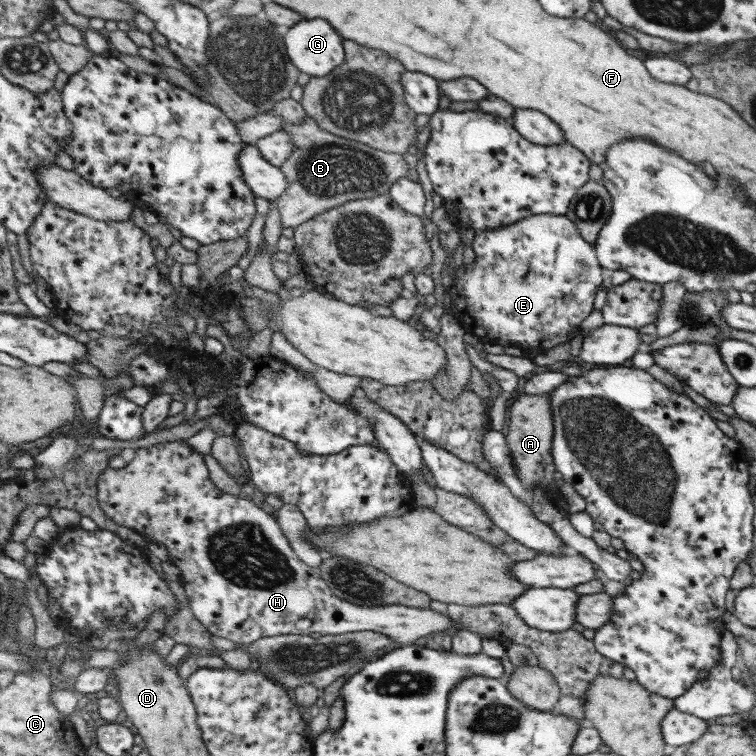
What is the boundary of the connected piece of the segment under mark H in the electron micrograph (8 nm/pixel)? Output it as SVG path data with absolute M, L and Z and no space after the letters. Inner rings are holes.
M186 441L158 443L152 447L138 448L135 450L134 458L124 468L113 469L106 467L99 474L97 480L97 500L100 509L105 512L108 518L114 520L115 523L134 529L138 534L148 538L150 541L166 546L169 561L177 565L178 570L181 572L180 580L182 584L185 584L185 594L190 602L189 605L193 610L193 615L208 629L211 636L215 635L216 637L230 640L236 644L250 644L260 638L279 636L282 634L310 635L312 632L319 632L320 635L330 635L371 630L372 632L384 634L390 637L390 639L394 639L396 643L402 644L402 647L405 647L412 645L420 637L443 632L451 626L456 626L459 630L464 629L457 620L451 620L448 615L442 615L442 613L432 611L429 608L414 608L399 604L365 607L352 604L350 601L342 600L334 596L334 593L329 589L329 585L322 580L322 577L312 571L311 566L308 566L297 557L297 554L290 546L289 540L282 532L276 518L266 513L266 510L258 508L249 498L238 498L238 496L231 496L230 494L221 492L210 479L208 468L204 463L204 459L202 459L202 454L194 451Z

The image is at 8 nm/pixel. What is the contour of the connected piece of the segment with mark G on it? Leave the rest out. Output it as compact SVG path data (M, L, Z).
M322 18L304 19L290 27L286 35L283 36L288 58L292 64L298 68L299 72L306 72L311 77L326 76L345 61L343 40L344 38L334 30L334 27Z

